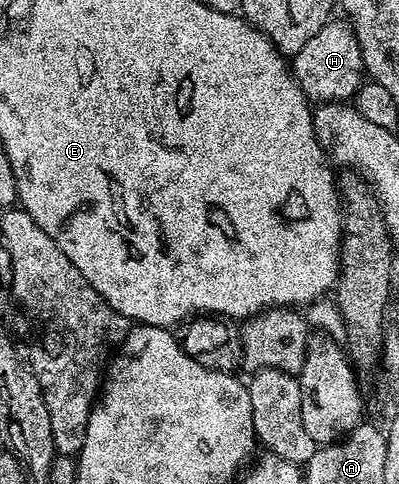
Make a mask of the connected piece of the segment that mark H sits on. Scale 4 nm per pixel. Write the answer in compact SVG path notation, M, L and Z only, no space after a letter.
M335 19L318 29L312 40L306 41L306 45L302 45L290 59L292 76L299 81L306 98L316 105L351 100L366 79L362 49L351 22Z

